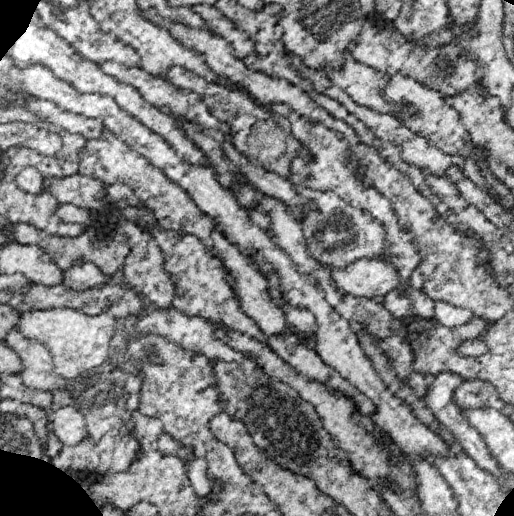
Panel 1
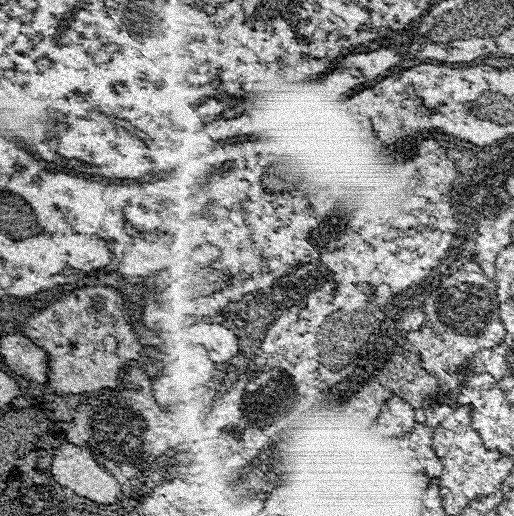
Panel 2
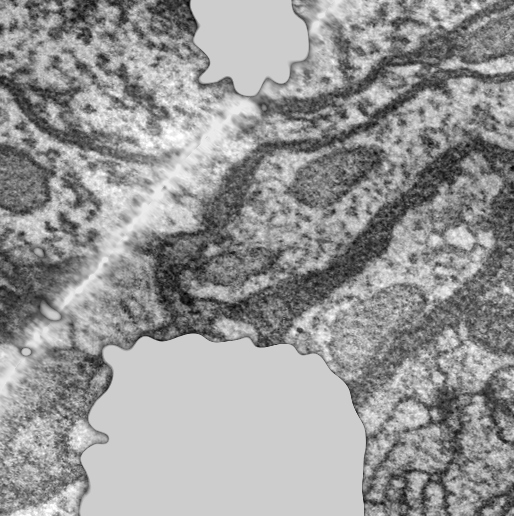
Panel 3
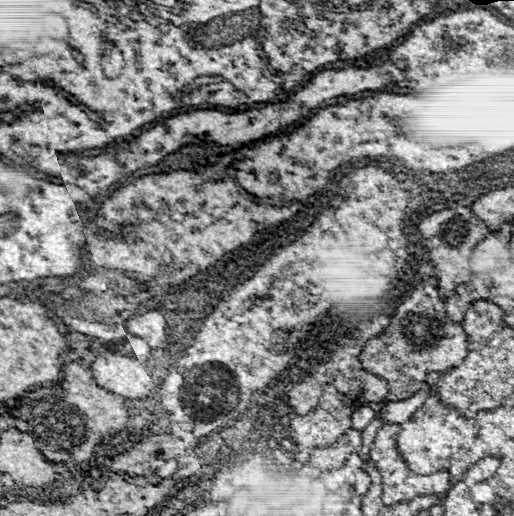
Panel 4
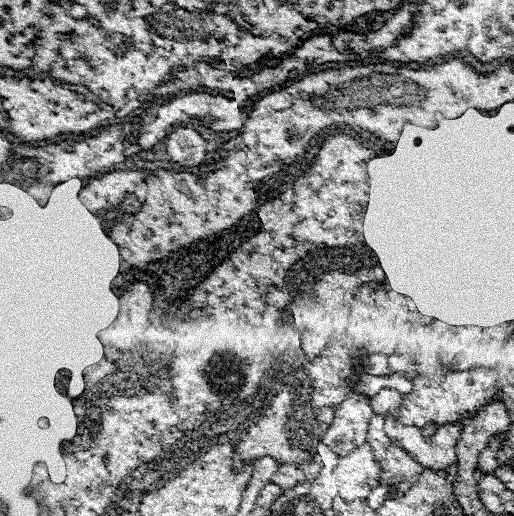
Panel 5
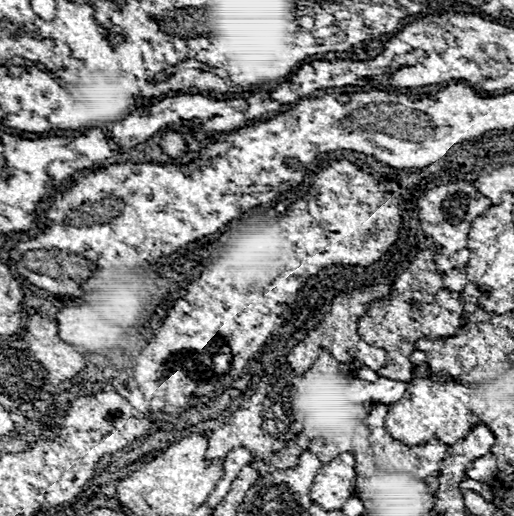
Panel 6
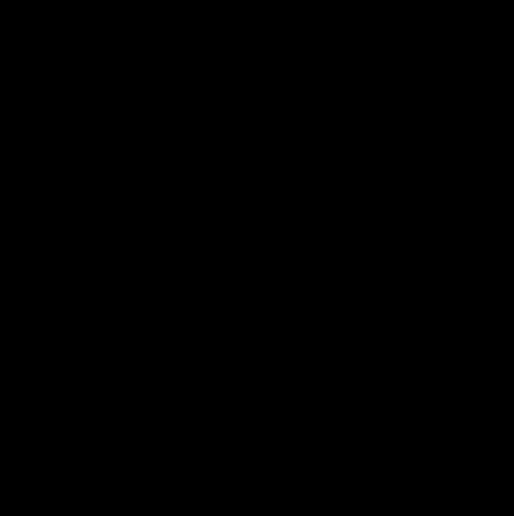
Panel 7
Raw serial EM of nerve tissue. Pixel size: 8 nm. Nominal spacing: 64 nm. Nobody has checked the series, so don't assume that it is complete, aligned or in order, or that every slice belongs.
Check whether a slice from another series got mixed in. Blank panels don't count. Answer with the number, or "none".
1

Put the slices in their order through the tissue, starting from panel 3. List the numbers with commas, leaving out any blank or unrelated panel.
3, 2, 4, 6, 5

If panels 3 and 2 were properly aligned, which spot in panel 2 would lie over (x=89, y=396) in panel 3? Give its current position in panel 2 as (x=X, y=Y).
(x=78, y=432)

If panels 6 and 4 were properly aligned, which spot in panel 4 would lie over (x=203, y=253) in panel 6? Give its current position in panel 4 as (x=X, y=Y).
(x=223, y=266)

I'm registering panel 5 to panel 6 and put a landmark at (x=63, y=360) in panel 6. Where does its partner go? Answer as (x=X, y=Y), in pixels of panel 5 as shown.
(x=103, y=368)

